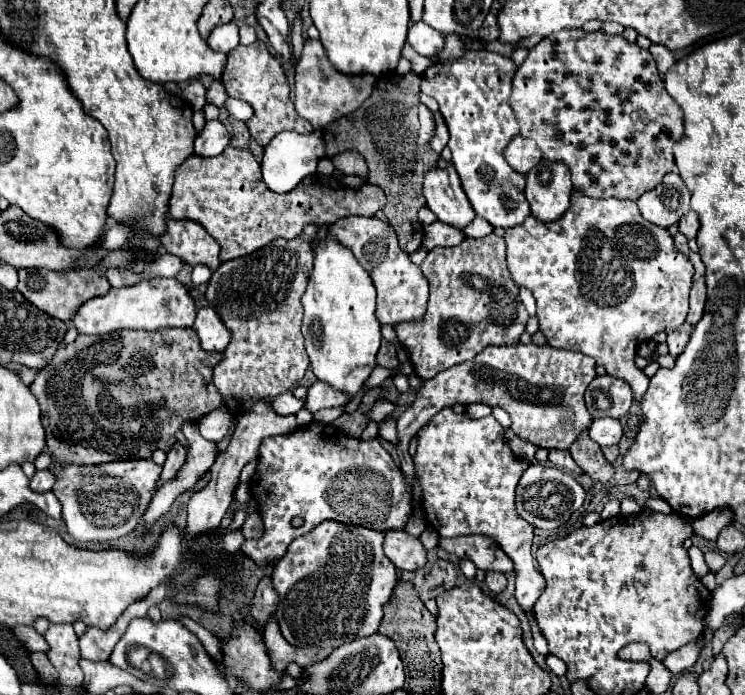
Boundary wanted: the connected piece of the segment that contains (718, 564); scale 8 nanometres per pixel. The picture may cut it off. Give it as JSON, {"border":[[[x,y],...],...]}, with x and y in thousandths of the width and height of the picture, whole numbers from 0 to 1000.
{"border":[[[949,793],[949,796],[946,796],[946,807],[949,807],[949,813],[954,816],[957,824],[965,822],[965,819],[973,813],[973,801],[970,801],[965,793]]]}

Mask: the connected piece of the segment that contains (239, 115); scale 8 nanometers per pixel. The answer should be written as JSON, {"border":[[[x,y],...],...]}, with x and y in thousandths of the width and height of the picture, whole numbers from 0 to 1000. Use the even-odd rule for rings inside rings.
{"border":[[[310,140],[302,145],[302,157],[307,160],[307,165],[313,165],[313,168],[315,168],[315,171],[321,171],[321,174],[332,174],[332,168],[337,165],[334,151],[329,151],[326,145],[310,142]]]}

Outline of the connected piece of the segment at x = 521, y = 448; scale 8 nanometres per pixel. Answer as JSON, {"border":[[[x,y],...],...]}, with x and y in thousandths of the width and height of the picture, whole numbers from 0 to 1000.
{"border":[[[686,617],[678,620],[678,635],[683,637],[683,643],[689,646],[689,652],[691,652],[697,660],[702,660],[702,663],[707,663],[707,666],[715,663],[715,655],[718,655],[718,649],[721,649],[721,643],[715,643],[715,637],[702,635],[702,632],[694,629]]]}

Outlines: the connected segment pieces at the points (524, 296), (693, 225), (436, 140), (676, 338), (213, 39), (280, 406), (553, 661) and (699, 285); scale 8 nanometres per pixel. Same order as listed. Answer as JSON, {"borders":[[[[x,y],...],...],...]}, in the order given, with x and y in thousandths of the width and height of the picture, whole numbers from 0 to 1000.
{"borders":[[[[697,414],[697,430],[705,442],[710,453],[719,453],[719,433],[715,423],[706,414]]],[[[922,304],[919,312],[914,312],[911,318],[911,332],[922,341],[922,344],[930,344],[938,332],[938,312],[933,304]]],[[[589,160],[581,168],[584,168],[584,194],[579,200],[579,212],[581,212],[584,220],[592,220],[595,212],[600,209],[600,203],[603,203],[603,188],[600,188],[597,171],[595,171],[595,165]]],[[[901,476],[898,485],[895,485],[898,508],[901,508],[903,514],[909,514],[909,511],[919,502],[922,491],[925,491],[925,479],[922,479],[922,476]]],[[[313,30],[307,33],[299,33],[299,36],[291,36],[281,53],[278,53],[278,65],[286,71],[286,73],[299,73],[299,76],[307,76],[313,73],[318,65],[321,65],[321,42]]],[[[391,563],[380,565],[380,568],[372,568],[366,574],[366,588],[374,594],[374,597],[393,597],[399,594],[404,586],[408,584],[411,573],[408,574],[396,574]]],[[[736,941],[733,944],[733,955],[736,961],[750,974],[757,973],[761,965],[758,954],[744,942]]],[[[936,401],[928,413],[928,447],[925,447],[925,468],[933,468],[936,462],[940,462],[946,446],[946,437],[949,430],[949,414],[946,401]]]]}

